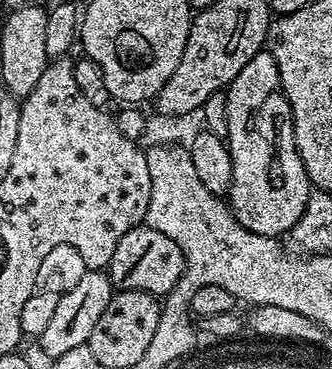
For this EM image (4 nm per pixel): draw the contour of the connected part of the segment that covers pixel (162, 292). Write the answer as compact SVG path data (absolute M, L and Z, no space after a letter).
M144 224L136 226L122 238L108 265L108 275L115 289L145 291L158 298L173 293L185 272L183 247L154 226Z

